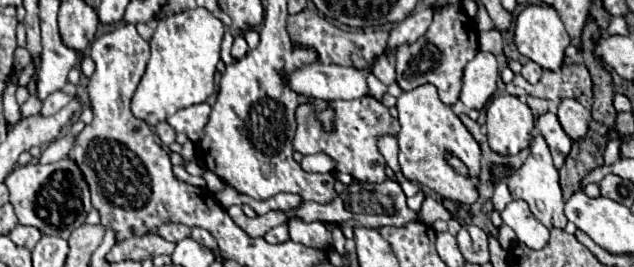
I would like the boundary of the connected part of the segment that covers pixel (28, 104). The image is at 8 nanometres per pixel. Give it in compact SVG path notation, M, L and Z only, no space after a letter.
M32 80L30 84L28 84L28 90L30 90L30 98L20 106L22 108L22 118L26 118L26 116L32 116L32 114L38 114L40 112L40 108L42 108L42 104L38 102L38 98L34 96L34 88L36 88L36 80Z

